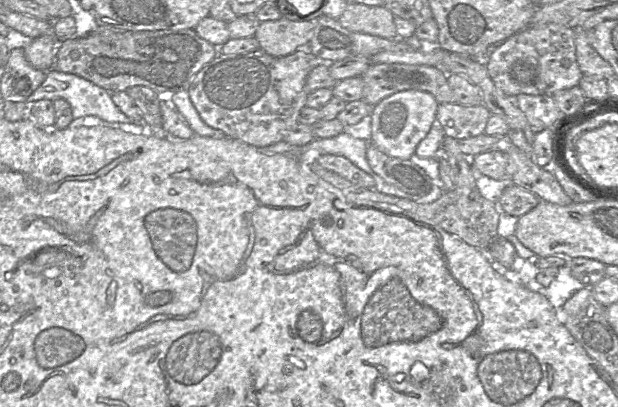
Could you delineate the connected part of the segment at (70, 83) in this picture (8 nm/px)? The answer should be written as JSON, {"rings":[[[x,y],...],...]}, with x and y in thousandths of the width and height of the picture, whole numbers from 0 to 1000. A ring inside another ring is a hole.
{"rings":[[[74,174],[71,206],[84,211],[89,243],[105,243],[115,260],[118,295],[155,285],[170,300],[214,300],[183,251],[180,229],[115,179]]]}

